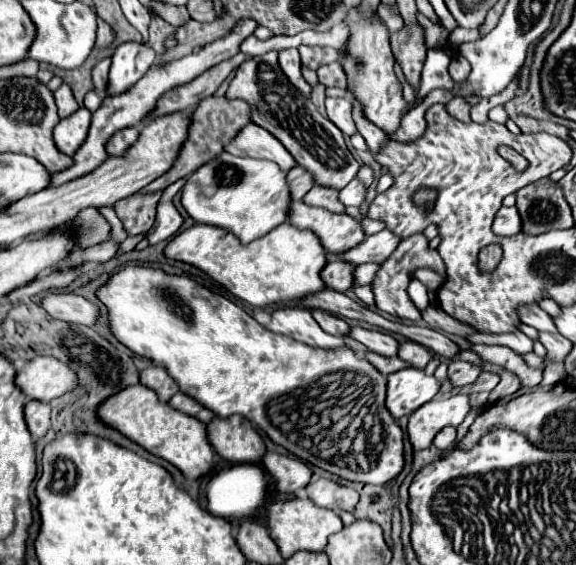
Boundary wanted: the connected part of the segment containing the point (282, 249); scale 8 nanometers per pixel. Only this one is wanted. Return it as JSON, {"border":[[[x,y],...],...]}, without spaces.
{"border":[[[289,221],[247,245],[243,245],[233,233],[225,233],[221,227],[195,223],[189,229],[179,231],[165,245],[163,253],[173,261],[189,263],[201,269],[235,297],[245,299],[255,307],[267,307],[273,303],[287,305],[289,301],[317,293],[325,287],[319,273],[327,259],[317,235],[313,235],[313,231],[293,227]]]}

